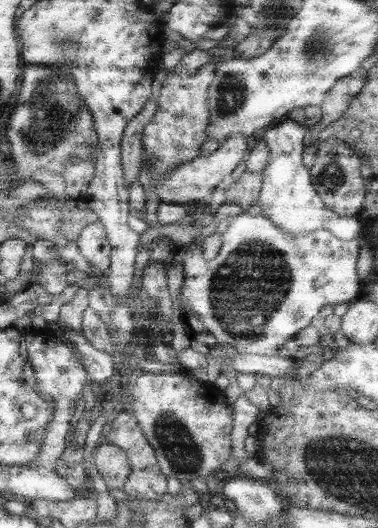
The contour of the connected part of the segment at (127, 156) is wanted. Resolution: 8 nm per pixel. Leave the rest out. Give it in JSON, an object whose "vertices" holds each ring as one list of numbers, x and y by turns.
{"vertices":[[151,97,141,109,141,112,131,118,122,135,120,160,122,163,123,179,127,185,126,190,128,193,133,181,138,180,141,169,143,128,150,122,155,111,157,111,157,99]]}

